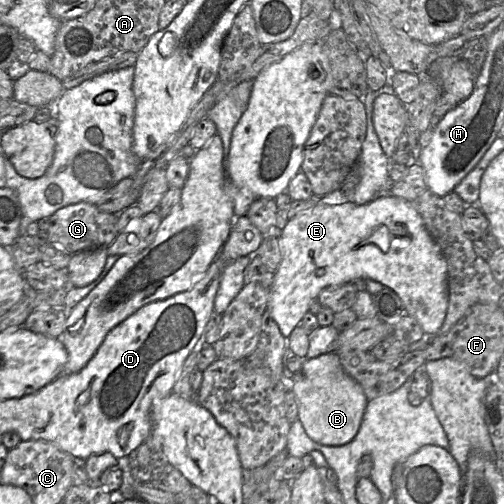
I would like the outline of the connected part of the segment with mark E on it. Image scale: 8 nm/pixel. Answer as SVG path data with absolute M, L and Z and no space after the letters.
M384 195L364 205L353 202L336 205L317 203L288 221L282 229L280 248L282 260L269 289L268 309L284 338L289 339L309 310L312 300L318 298L323 289L359 278L369 278L393 289L409 316L419 323L425 334L437 335L445 320L449 304L447 262L421 215L409 201Z

